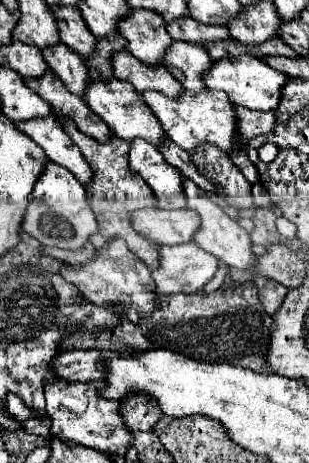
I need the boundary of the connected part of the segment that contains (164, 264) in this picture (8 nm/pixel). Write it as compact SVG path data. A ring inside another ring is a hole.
M161 245L161 265L153 271L159 295L171 293L197 293L201 291L219 271L219 259L199 245Z

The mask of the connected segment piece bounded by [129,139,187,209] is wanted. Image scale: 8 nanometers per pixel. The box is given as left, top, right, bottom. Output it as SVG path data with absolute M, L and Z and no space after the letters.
M133 139L129 151L129 165L153 189L161 209L187 207L181 171L169 165L155 145L147 143L145 139Z

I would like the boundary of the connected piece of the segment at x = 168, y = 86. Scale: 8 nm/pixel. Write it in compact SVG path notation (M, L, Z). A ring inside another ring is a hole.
M129 51L115 55L115 79L129 81L139 93L159 91L167 97L177 97L185 91L165 67L155 67L155 71L151 71L151 67L143 67L143 63L139 63Z

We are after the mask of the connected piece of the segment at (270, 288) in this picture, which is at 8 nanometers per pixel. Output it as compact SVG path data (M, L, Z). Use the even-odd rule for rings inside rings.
M269 281L265 287L259 289L259 299L263 299L263 307L269 315L273 315L281 307L287 291L289 289L277 281Z

